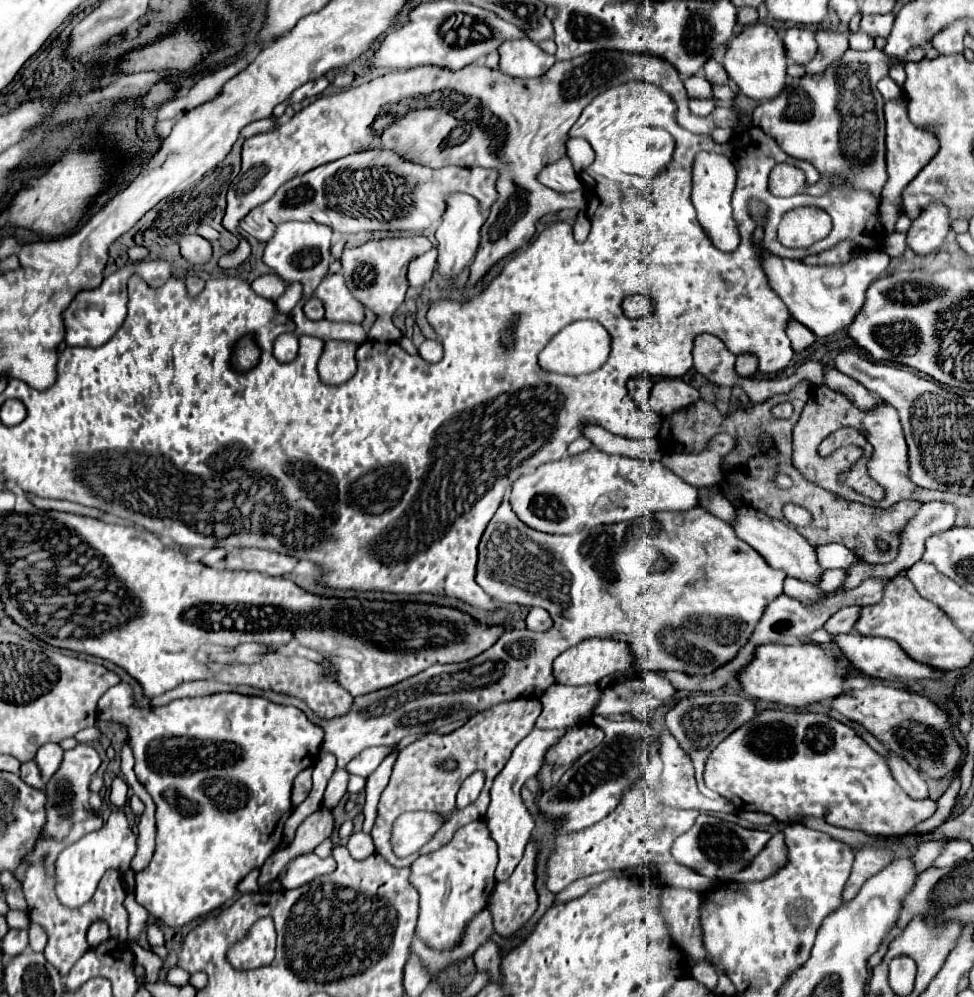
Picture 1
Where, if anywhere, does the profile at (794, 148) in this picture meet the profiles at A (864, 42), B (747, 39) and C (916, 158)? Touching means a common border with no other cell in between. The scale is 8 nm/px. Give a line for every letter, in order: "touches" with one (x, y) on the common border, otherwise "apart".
A: touches (861, 50)
B: touches (777, 96)
C: touches (885, 151)

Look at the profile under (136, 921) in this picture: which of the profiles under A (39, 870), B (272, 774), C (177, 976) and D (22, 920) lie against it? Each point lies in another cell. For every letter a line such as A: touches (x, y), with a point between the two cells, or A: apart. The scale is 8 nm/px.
A: touches (128, 917)
B: touches (142, 905)
C: apart
D: apart

